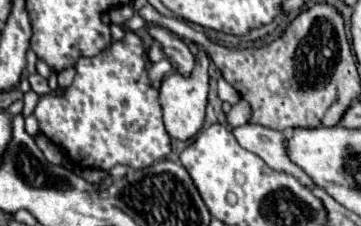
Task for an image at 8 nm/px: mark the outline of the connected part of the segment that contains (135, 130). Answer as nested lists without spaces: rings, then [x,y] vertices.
[[[126,30],[126,38],[124,42],[112,42],[108,46],[108,52],[104,52],[104,56],[92,56],[92,58],[86,58],[86,56],[80,56],[78,62],[76,62],[76,76],[74,76],[74,82],[70,84],[70,88],[64,92],[64,96],[56,96],[56,94],[46,94],[40,98],[36,110],[34,110],[34,116],[38,118],[40,122],[40,132],[44,132],[56,146],[62,146],[62,150],[72,158],[72,160],[78,160],[82,166],[116,166],[116,164],[126,164],[130,168],[146,168],[162,158],[166,158],[170,154],[170,136],[162,124],[162,108],[160,108],[160,102],[158,102],[158,90],[150,88],[150,80],[148,80],[148,72],[146,72],[146,56],[144,56],[144,46],[140,42],[140,38]]]

